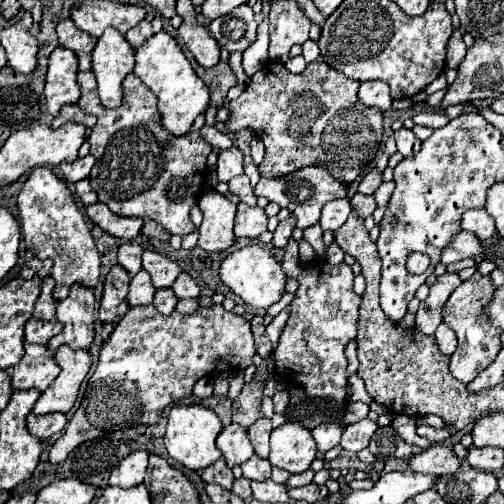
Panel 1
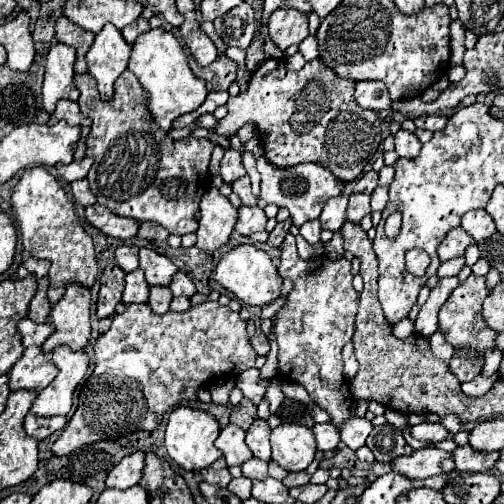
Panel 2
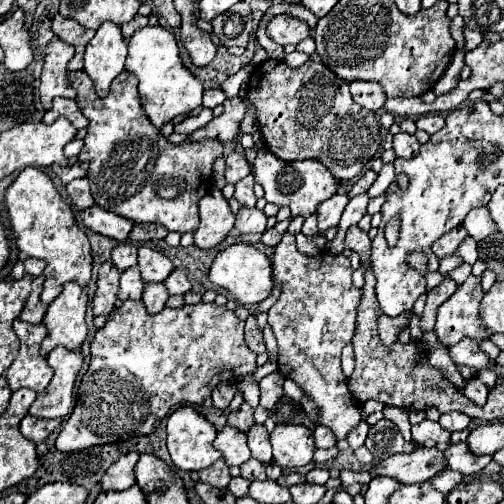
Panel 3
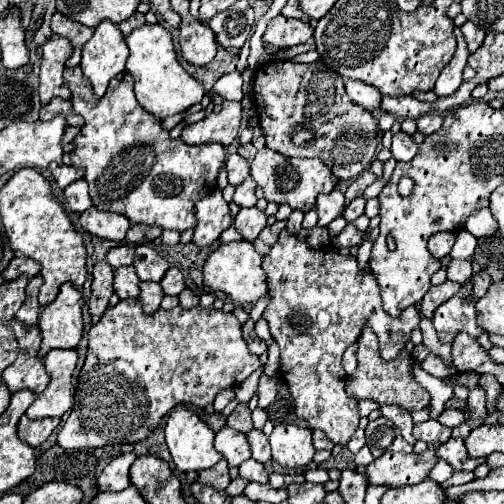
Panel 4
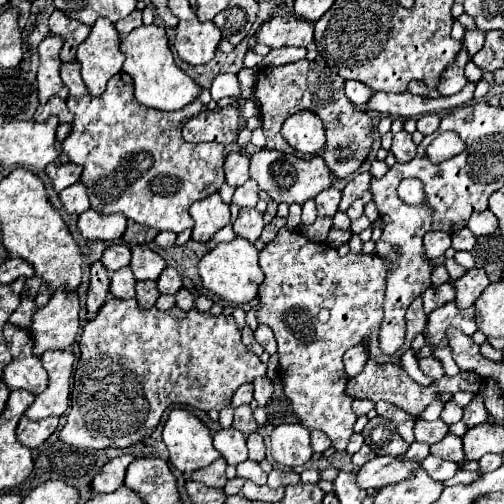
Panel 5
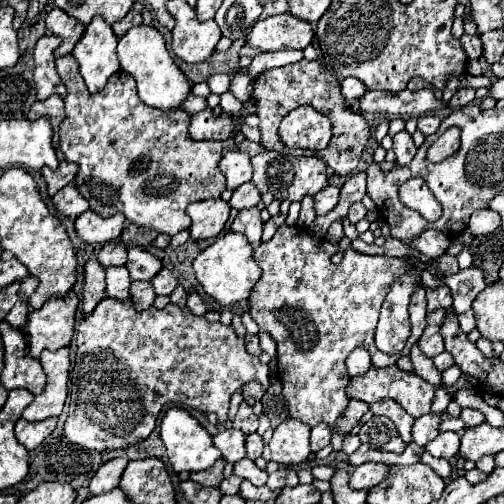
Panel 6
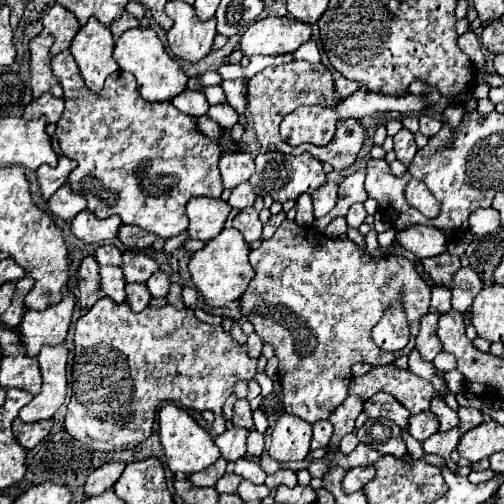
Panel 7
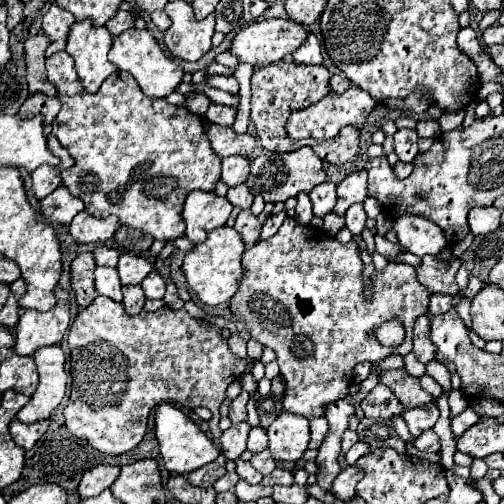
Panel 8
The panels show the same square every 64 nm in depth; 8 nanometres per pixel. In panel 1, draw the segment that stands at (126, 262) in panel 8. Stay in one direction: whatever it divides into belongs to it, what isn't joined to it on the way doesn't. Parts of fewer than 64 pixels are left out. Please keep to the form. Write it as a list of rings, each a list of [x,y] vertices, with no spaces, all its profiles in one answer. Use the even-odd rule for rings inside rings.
[[[150,250],[142,254],[142,268],[150,274],[154,288],[170,288],[176,276],[182,272],[176,262],[168,260],[166,256],[158,252],[150,252]]]

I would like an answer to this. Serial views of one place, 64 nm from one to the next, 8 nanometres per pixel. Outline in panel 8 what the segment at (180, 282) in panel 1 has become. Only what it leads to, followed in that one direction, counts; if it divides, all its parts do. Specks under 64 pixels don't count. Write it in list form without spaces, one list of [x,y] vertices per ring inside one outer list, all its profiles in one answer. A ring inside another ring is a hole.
[[[150,272],[150,276],[146,276],[144,280],[142,280],[142,290],[144,290],[144,294],[146,294],[146,298],[150,298],[150,300],[160,300],[160,298],[164,298],[164,286],[166,286],[166,282],[164,282],[164,278],[158,274],[158,272]]]

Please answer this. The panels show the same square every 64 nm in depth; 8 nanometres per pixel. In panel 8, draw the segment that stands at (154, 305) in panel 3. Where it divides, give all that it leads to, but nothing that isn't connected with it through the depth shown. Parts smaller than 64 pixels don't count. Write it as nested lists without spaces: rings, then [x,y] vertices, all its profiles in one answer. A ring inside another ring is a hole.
[[[122,286],[122,294],[124,294],[122,304],[124,304],[124,308],[126,308],[126,314],[136,316],[136,314],[142,310],[144,300],[146,300],[142,288],[140,288],[140,286]]]

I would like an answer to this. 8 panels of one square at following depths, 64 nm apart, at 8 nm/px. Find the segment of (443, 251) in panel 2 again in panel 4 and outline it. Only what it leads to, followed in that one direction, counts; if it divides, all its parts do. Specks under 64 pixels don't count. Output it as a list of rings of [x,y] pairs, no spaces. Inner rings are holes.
[[[438,232],[434,236],[428,238],[428,252],[434,256],[434,258],[444,258],[450,250],[452,250],[452,244],[454,244],[454,232]]]

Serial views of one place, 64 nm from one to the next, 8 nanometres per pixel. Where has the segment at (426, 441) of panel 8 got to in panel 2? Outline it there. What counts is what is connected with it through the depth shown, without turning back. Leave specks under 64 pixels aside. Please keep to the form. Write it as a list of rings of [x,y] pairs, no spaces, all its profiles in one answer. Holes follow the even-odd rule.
[[[464,444],[452,452],[452,460],[454,460],[454,466],[458,472],[466,472],[466,474],[488,472],[488,470],[492,470],[494,462],[498,460],[498,452],[482,454],[482,452],[472,450],[470,444]]]

